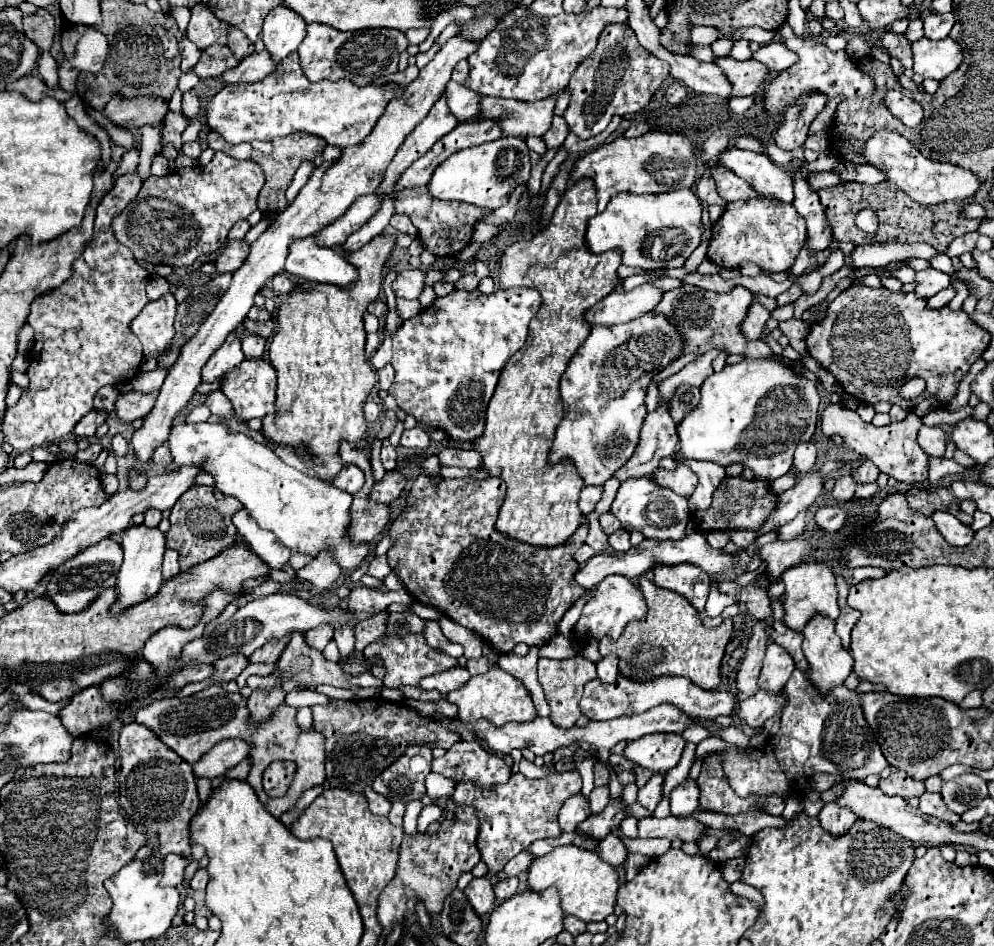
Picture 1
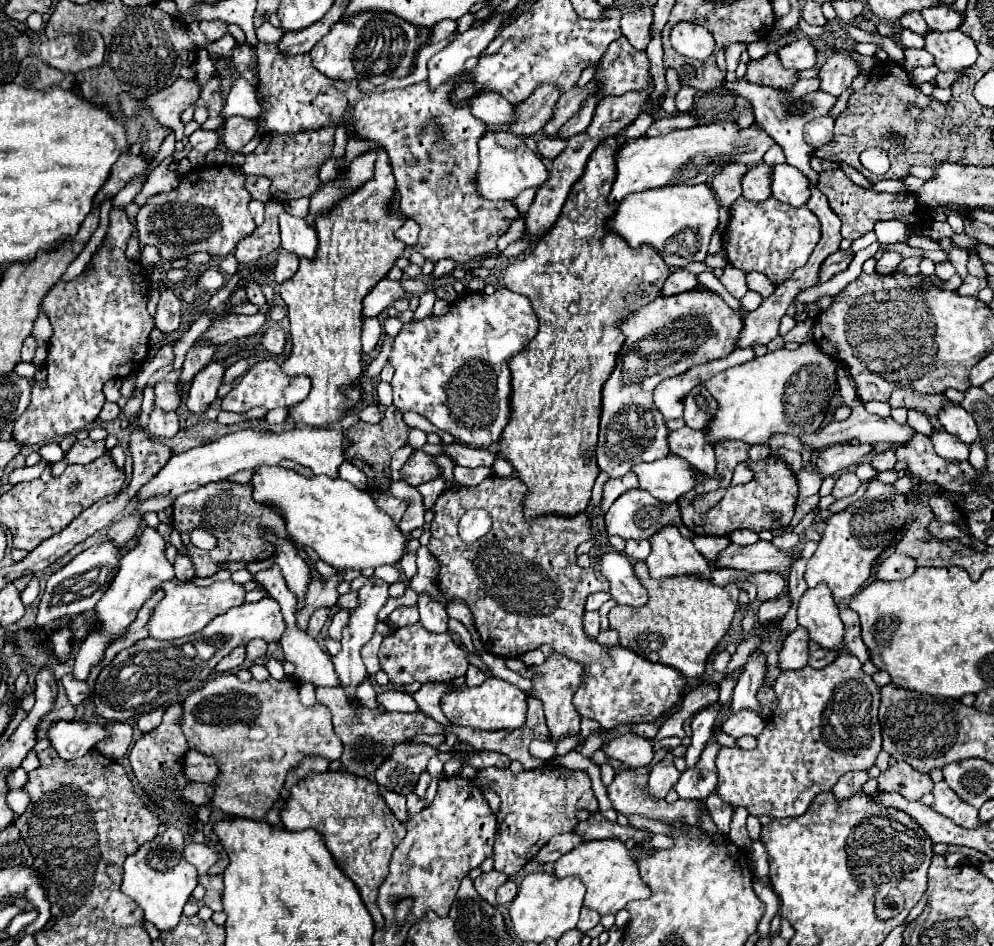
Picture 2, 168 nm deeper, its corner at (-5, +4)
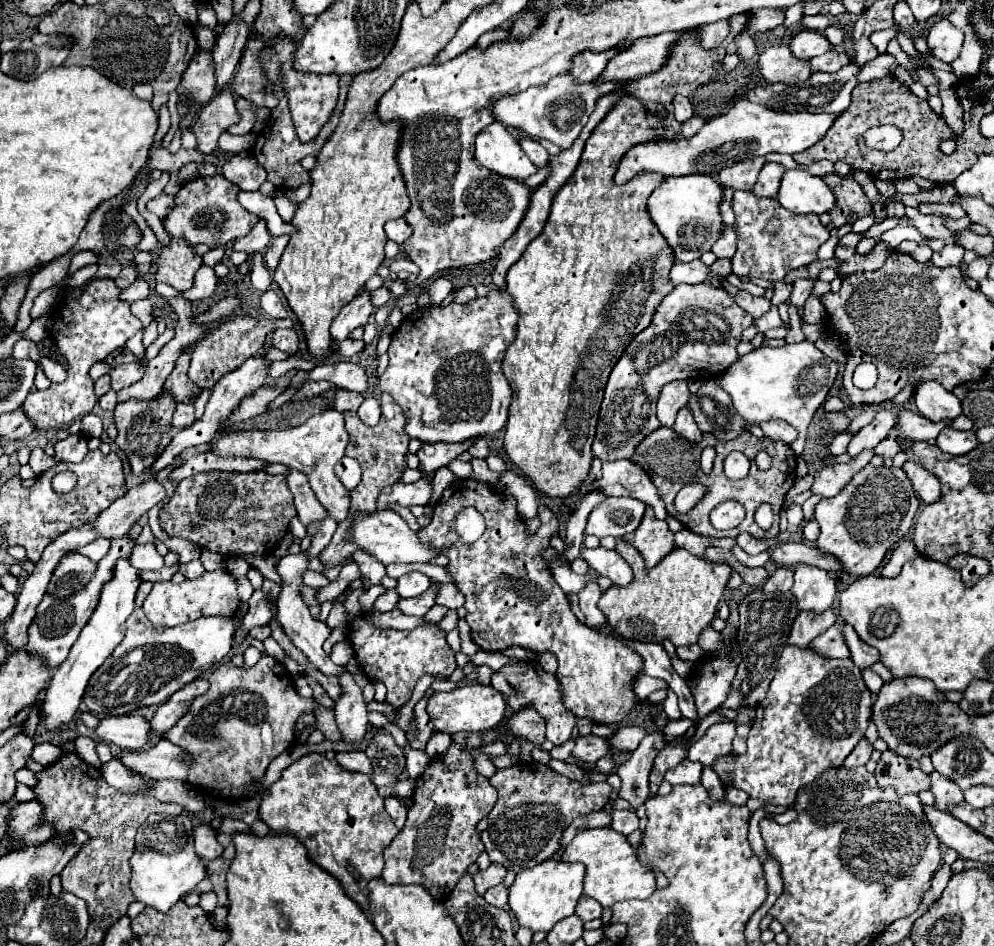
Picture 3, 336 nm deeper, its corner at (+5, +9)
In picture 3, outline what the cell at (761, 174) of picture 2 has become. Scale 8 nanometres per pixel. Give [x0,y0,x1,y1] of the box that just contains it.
[751,163,785,197]

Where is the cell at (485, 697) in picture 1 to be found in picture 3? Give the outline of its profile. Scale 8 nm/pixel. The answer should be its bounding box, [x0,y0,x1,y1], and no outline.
[427,683,505,735]

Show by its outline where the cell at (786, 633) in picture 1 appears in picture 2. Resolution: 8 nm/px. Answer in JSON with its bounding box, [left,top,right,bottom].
[809,642,841,668]

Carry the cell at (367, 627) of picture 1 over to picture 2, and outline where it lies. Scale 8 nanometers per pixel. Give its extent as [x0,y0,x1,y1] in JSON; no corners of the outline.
[387,606,419,626]

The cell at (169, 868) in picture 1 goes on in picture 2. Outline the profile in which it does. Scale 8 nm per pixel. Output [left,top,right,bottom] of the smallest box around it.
[185,844,219,874]

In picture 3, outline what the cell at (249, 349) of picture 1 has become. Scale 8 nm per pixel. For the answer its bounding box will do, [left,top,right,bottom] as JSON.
[271,329,299,355]

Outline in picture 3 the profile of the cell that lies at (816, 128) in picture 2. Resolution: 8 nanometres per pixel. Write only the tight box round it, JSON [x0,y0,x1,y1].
[615,99,835,185]

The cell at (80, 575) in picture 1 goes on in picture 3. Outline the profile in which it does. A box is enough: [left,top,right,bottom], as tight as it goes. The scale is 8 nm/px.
[47,551,97,597]

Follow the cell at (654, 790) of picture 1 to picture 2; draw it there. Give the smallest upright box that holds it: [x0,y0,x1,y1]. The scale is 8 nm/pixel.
[649,752,681,798]

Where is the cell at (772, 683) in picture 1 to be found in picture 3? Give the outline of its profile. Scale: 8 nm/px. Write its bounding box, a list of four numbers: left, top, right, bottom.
[787,611,835,647]

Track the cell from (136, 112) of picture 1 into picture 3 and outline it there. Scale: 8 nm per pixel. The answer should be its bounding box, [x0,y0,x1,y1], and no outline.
[181,51,215,105]

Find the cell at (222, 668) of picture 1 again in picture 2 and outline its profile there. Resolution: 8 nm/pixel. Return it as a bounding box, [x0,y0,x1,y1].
[247,640,269,662]

